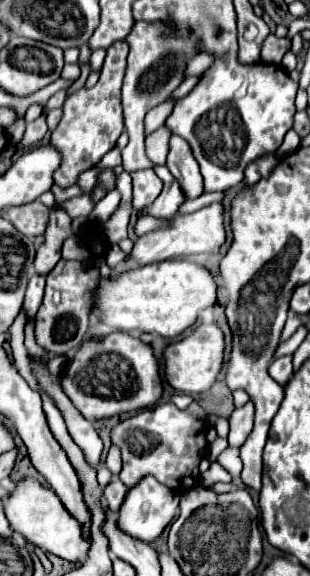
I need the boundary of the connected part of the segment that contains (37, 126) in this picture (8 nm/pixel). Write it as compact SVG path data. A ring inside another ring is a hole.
M42 108L42 114L32 124L28 124L24 140L22 140L22 146L38 144L44 138L46 132L48 132L48 126L46 126L46 108Z

